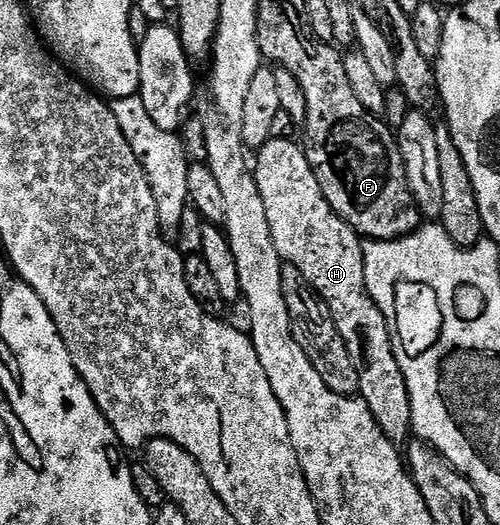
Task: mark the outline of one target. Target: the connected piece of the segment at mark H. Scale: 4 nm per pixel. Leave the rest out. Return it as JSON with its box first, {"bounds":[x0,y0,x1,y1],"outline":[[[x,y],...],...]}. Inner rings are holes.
{"bounds":[254,138,413,446],"outline":[[[273,138],[265,142],[254,156],[254,175],[256,177],[256,185],[262,194],[262,206],[266,206],[266,220],[270,222],[270,234],[274,238],[274,246],[278,250],[281,261],[284,264],[293,264],[298,266],[298,270],[302,270],[302,274],[307,278],[312,286],[312,291],[324,301],[328,312],[332,315],[332,320],[338,326],[338,330],[342,334],[342,338],[348,343],[348,349],[352,355],[352,361],[356,363],[356,369],[360,375],[360,390],[359,395],[362,397],[365,404],[368,405],[370,411],[374,414],[374,418],[378,422],[378,426],[382,430],[382,434],[386,434],[386,438],[391,444],[404,446],[409,443],[410,437],[413,435],[412,427],[412,403],[410,402],[410,394],[406,386],[406,378],[402,374],[402,366],[398,366],[398,358],[396,357],[396,347],[392,344],[392,330],[384,312],[379,306],[374,303],[372,296],[368,292],[366,286],[366,274],[364,273],[364,245],[361,237],[351,228],[348,223],[341,218],[330,206],[330,202],[326,202],[326,198],[322,194],[322,186],[318,186],[318,178],[312,169],[312,163],[308,161],[308,153],[303,147],[300,148],[292,140],[279,140]]]}

